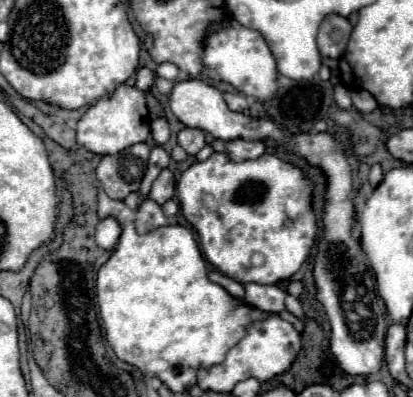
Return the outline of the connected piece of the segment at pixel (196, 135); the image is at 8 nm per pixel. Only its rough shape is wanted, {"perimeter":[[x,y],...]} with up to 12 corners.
{"perimeter":[[201,129],[179,131],[179,145],[197,155],[205,147]]}

